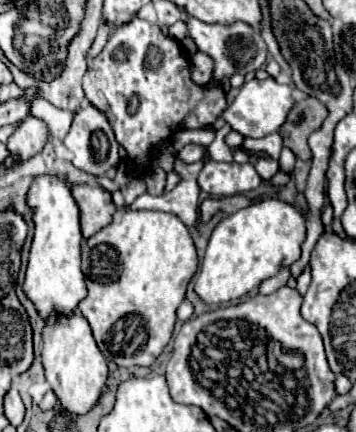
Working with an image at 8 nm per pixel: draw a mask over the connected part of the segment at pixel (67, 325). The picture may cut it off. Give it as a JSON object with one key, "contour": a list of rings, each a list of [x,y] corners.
{"contour":[[[74,314],[72,318],[52,316],[44,322],[42,338],[44,338],[42,364],[44,364],[46,380],[52,384],[52,390],[58,396],[60,406],[74,416],[86,414],[100,402],[108,378],[106,360],[92,338],[86,318],[82,314]]]}

